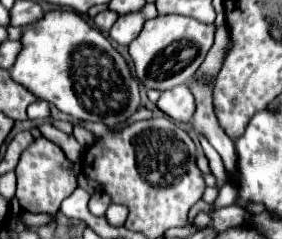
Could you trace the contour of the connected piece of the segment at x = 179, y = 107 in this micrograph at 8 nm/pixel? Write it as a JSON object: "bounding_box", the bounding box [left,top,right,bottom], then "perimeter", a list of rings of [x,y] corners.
{"bounding_box":[156,85,194,123],"perimeter":[[[178,85],[170,91],[160,93],[160,99],[156,101],[156,107],[166,113],[168,117],[172,117],[174,121],[182,121],[188,123],[194,115],[194,97],[188,91],[186,85]]]}

